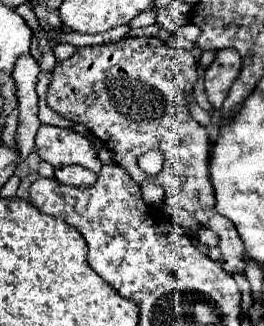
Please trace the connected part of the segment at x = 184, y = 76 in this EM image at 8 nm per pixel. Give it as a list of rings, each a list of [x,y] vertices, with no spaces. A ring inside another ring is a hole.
[[[123,37],[115,43],[103,43],[93,47],[79,47],[69,59],[59,61],[53,69],[51,83],[47,85],[47,105],[59,115],[85,125],[97,139],[103,141],[107,149],[115,153],[117,165],[121,165],[139,185],[145,181],[157,183],[165,189],[165,203],[177,205],[197,217],[201,227],[207,227],[219,235],[221,249],[221,267],[229,275],[245,273],[245,247],[237,235],[237,229],[231,225],[227,217],[221,217],[213,205],[213,187],[209,181],[209,137],[203,125],[199,125],[189,111],[185,101],[185,93],[193,93],[197,81],[197,61],[191,53],[179,51],[157,37]],[[157,149],[163,153],[165,163],[163,169],[149,177],[139,169],[137,157],[145,151]]]

